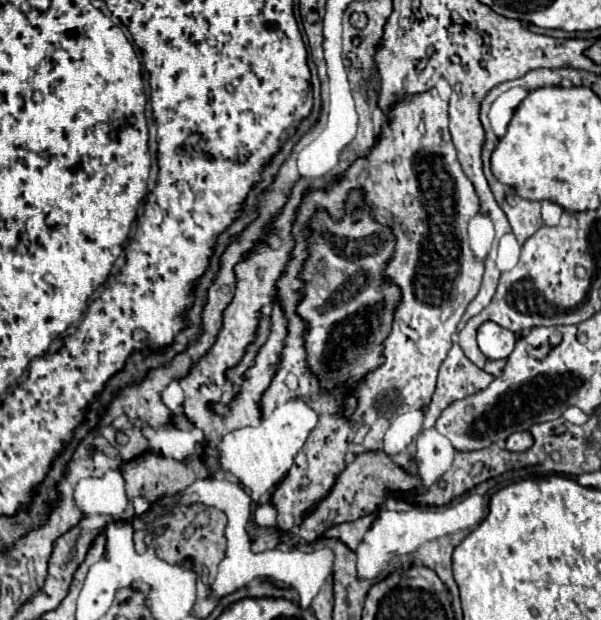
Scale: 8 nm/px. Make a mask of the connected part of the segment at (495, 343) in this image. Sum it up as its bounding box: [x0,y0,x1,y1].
[477,321,515,359]

